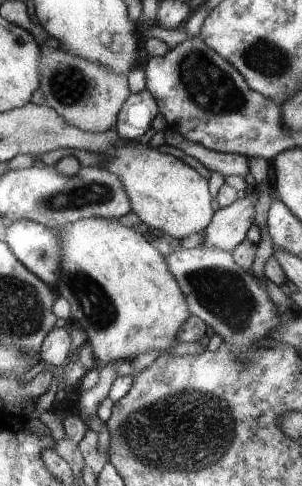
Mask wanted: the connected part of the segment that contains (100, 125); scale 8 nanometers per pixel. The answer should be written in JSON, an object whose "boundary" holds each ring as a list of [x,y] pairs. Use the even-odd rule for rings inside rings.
{"boundary":[[[57,49],[47,56],[42,54],[41,71],[41,91],[45,95],[46,105],[54,109],[69,125],[86,132],[106,132],[113,129],[124,103],[131,95],[129,87],[127,87],[127,78],[124,75],[119,75],[104,65],[71,55],[61,49]]]}

